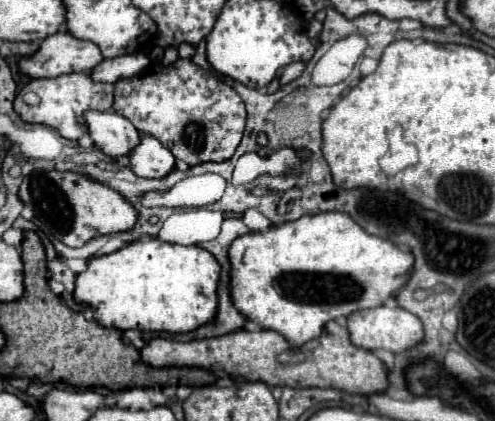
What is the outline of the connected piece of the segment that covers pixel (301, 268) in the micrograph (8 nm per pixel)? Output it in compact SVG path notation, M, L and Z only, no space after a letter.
M319 212L319 214L313 214L313 216L311 216L311 214L305 214L305 216L301 216L299 220L285 222L285 224L275 224L275 226L271 226L267 232L249 232L247 236L239 236L239 240L233 240L233 244L231 244L229 260L231 260L231 280L229 280L229 286L231 286L231 302L235 304L235 308L237 308L247 320L257 322L261 328L279 332L279 334L281 334L285 340L289 340L291 344L305 344L305 342L317 338L317 336L323 332L325 322L329 322L329 320L345 318L345 316L349 316L349 314L355 312L355 310L381 306L383 300L395 296L395 292L401 290L401 288L407 284L409 274L411 274L411 268L413 268L413 256L411 256L411 252L401 250L399 246L395 246L393 242L389 242L389 240L385 240L385 238L367 234L367 232L365 232L357 222L353 222L351 216L345 214L345 212Z

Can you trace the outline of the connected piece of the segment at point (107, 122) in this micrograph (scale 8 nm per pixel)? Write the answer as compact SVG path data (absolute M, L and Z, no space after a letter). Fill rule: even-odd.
M89 110L83 118L95 146L111 158L127 156L139 144L137 128L117 112Z

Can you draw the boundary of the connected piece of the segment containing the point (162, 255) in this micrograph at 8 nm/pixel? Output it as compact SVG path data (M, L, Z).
M159 238L137 240L125 248L93 256L87 262L87 268L75 276L75 302L87 306L93 312L93 318L107 328L117 330L151 330L151 332L191 332L201 324L213 322L217 312L217 282L219 282L219 264L217 260L199 246L179 246L169 244Z

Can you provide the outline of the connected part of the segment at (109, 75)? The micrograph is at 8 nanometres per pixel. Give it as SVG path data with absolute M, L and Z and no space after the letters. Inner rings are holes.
M127 54L127 56L117 56L103 60L91 70L91 80L95 82L109 82L115 84L121 78L131 78L141 74L149 66L149 56L147 54Z

